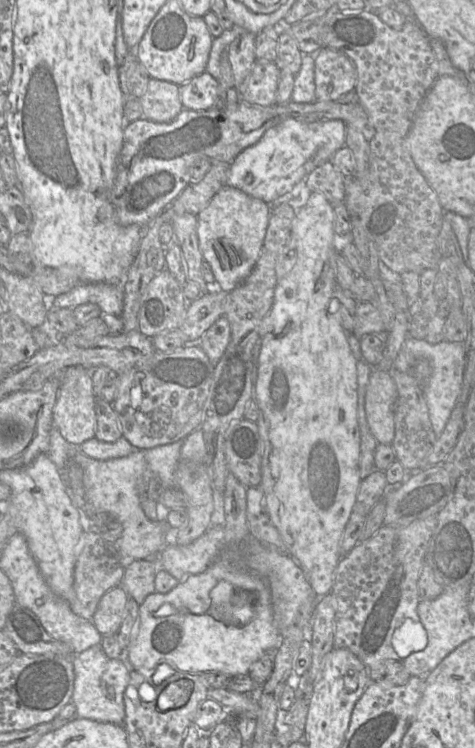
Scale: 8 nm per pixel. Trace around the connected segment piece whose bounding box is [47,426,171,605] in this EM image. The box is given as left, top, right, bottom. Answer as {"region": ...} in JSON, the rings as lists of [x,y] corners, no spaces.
{"region":[[[52,426],[49,436],[47,454],[62,472],[69,462],[77,463],[83,470],[83,487],[85,498],[96,511],[108,511],[114,514],[122,524],[123,532],[119,540],[114,542],[121,556],[126,561],[121,586],[137,604],[141,605],[148,595],[155,592],[155,576],[161,569],[155,557],[166,545],[169,526],[159,520],[147,518],[140,498],[144,493],[146,473],[149,465],[142,450],[137,449],[128,456],[109,460],[97,460],[85,455],[75,444],[63,438],[58,429]]]}

